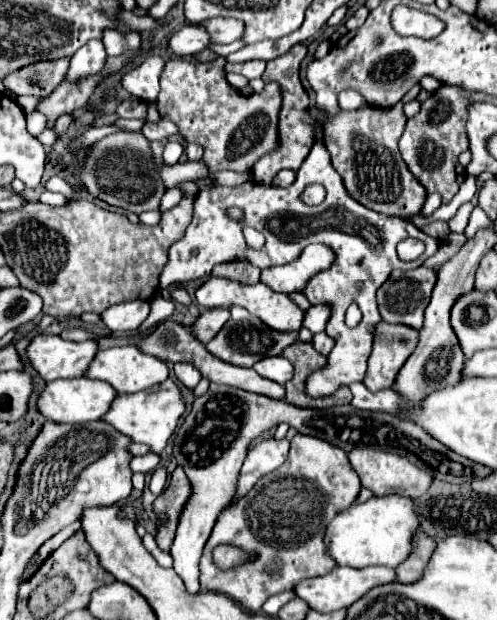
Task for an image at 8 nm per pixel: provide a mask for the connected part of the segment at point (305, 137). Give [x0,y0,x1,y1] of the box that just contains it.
[252,44,316,184]

